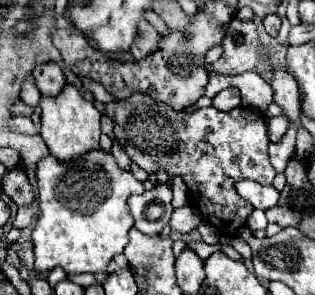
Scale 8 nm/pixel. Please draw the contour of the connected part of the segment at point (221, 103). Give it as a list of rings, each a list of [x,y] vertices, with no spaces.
[[[229,87],[229,89],[223,89],[221,93],[217,93],[213,97],[213,103],[211,103],[215,109],[219,111],[231,111],[235,107],[241,105],[241,93],[237,87]]]

